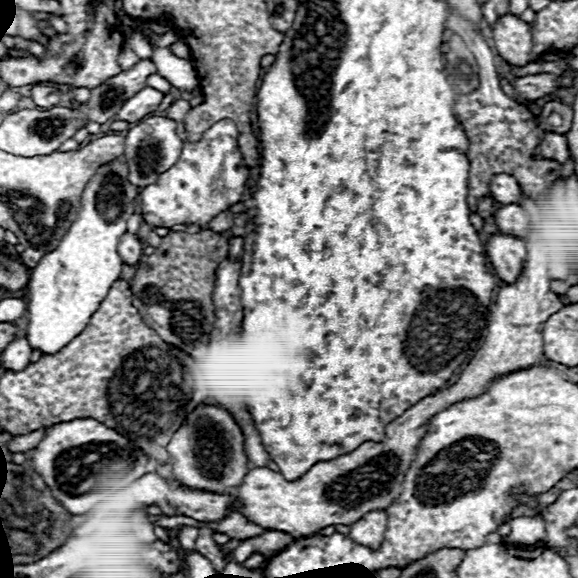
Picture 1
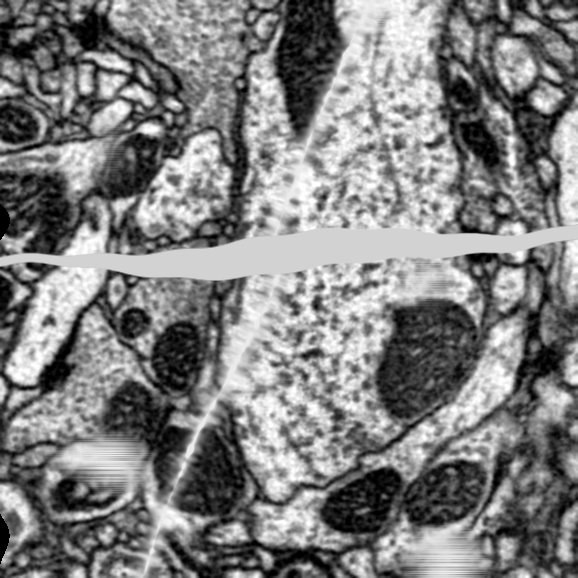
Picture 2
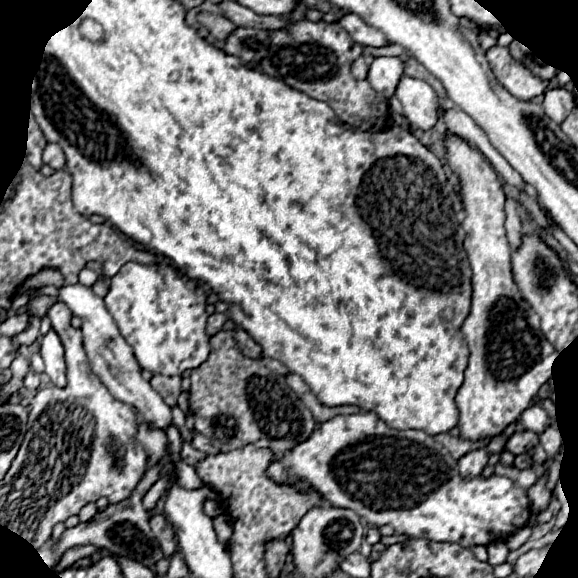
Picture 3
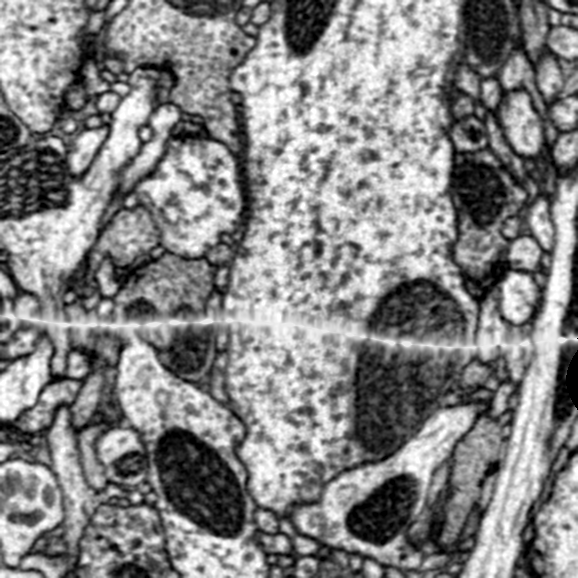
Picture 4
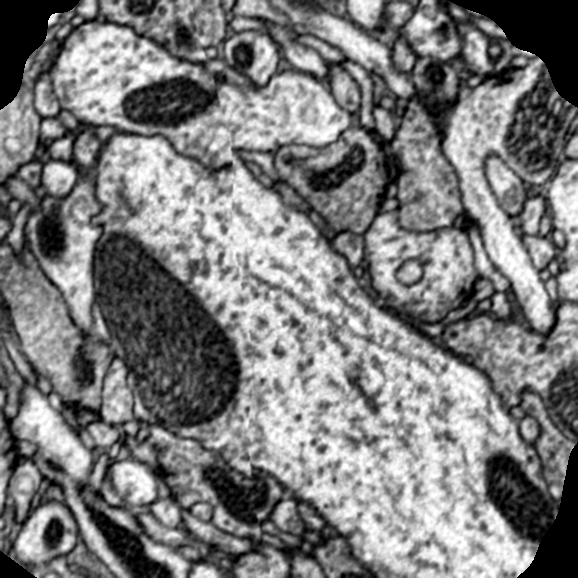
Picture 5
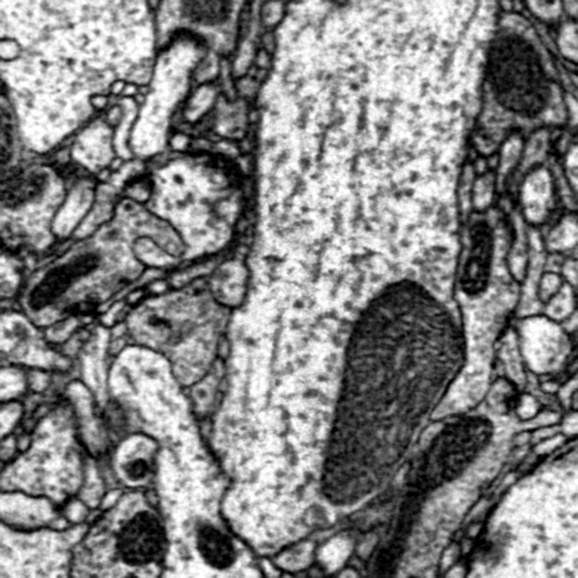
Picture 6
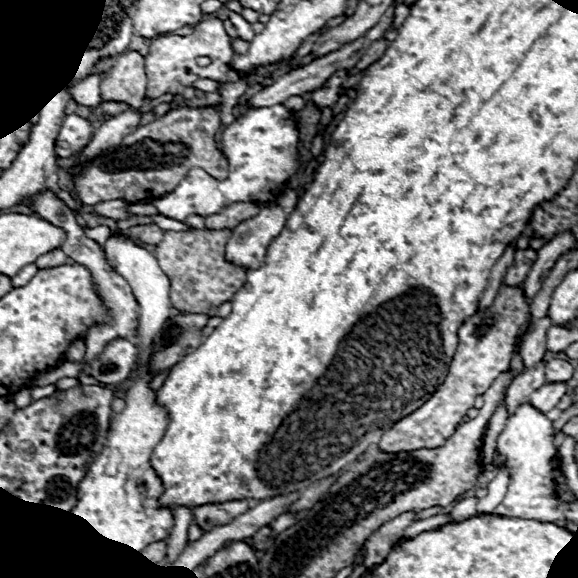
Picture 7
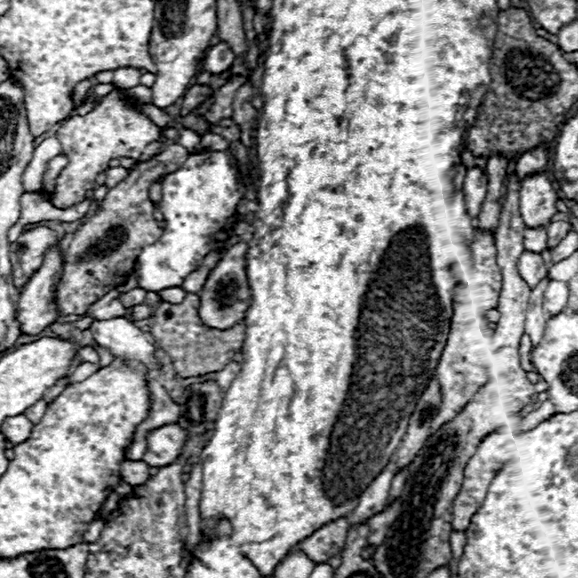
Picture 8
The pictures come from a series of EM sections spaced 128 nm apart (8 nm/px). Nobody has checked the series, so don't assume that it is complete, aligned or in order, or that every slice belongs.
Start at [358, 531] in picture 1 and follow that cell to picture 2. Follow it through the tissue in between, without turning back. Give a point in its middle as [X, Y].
[357, 562]

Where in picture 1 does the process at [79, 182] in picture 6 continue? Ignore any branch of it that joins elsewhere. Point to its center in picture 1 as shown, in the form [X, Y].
[147, 102]

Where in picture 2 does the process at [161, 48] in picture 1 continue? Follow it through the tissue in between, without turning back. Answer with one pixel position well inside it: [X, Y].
[170, 101]

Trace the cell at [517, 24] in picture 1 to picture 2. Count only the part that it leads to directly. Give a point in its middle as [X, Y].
[515, 69]

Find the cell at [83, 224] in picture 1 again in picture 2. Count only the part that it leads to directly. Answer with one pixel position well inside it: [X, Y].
[47, 321]

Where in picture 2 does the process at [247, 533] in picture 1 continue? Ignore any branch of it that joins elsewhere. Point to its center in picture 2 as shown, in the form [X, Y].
[268, 563]

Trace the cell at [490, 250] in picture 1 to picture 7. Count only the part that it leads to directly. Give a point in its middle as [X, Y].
[538, 489]

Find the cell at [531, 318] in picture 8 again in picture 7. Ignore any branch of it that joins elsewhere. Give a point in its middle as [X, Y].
[522, 388]

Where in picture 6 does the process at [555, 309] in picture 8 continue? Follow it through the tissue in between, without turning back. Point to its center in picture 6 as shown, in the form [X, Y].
[559, 308]

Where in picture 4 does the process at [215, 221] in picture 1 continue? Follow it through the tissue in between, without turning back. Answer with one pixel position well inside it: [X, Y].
[221, 255]

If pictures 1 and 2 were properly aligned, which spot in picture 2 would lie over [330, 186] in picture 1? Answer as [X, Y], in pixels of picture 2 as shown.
[317, 180]

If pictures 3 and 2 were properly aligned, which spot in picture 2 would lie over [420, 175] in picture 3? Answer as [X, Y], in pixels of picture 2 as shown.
[461, 340]

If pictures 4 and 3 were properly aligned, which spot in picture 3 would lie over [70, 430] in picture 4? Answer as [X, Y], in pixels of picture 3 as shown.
[280, 553]

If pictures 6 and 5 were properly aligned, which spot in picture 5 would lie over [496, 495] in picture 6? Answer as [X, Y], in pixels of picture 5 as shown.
[18, 360]

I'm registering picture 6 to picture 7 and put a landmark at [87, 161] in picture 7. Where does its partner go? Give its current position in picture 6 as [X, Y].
[42, 287]

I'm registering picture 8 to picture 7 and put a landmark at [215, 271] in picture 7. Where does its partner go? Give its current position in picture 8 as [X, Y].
[206, 323]

